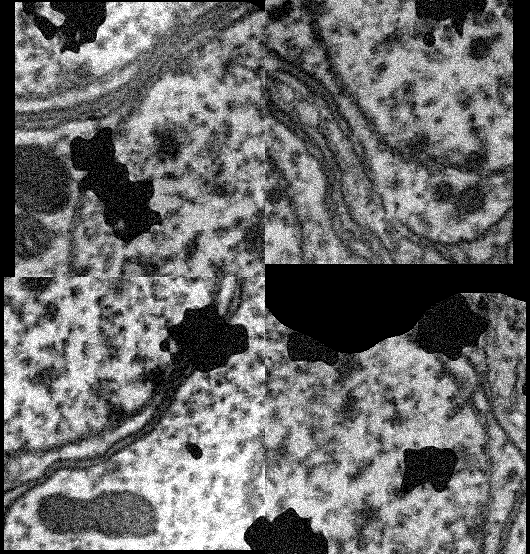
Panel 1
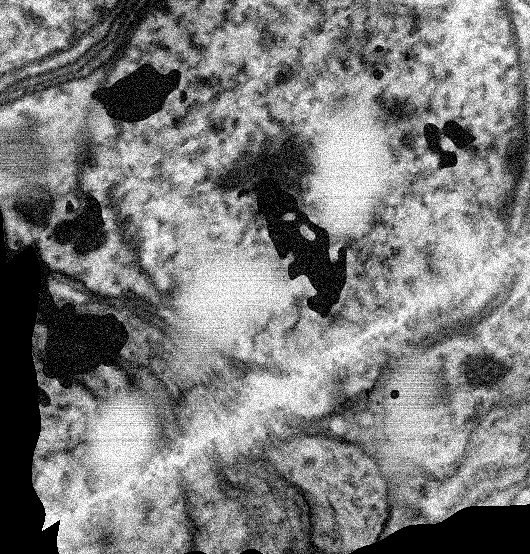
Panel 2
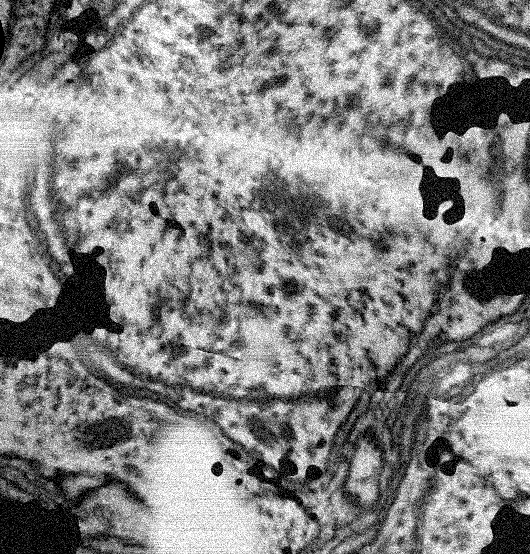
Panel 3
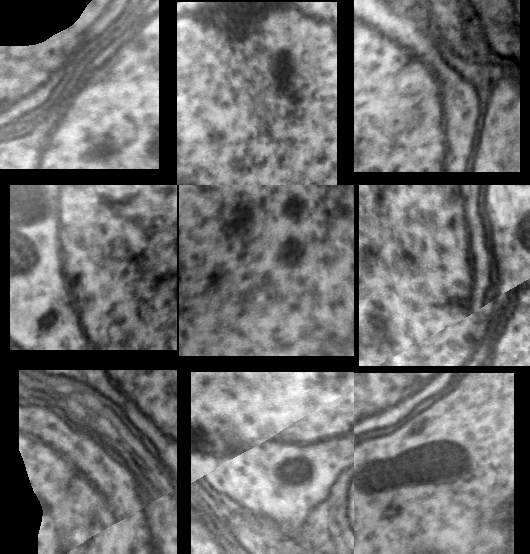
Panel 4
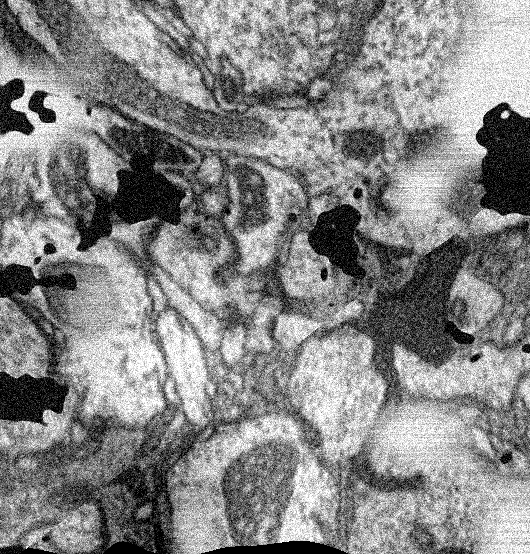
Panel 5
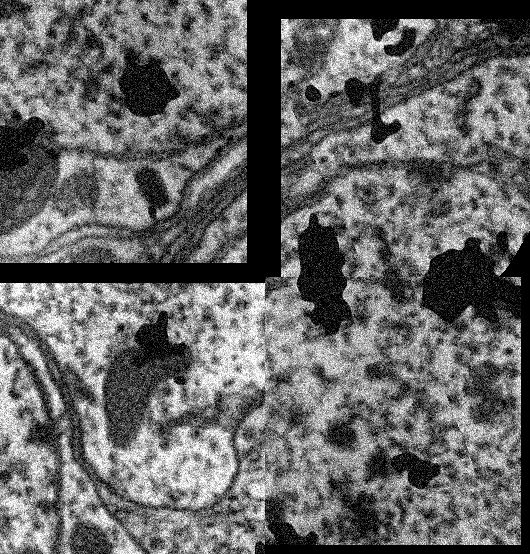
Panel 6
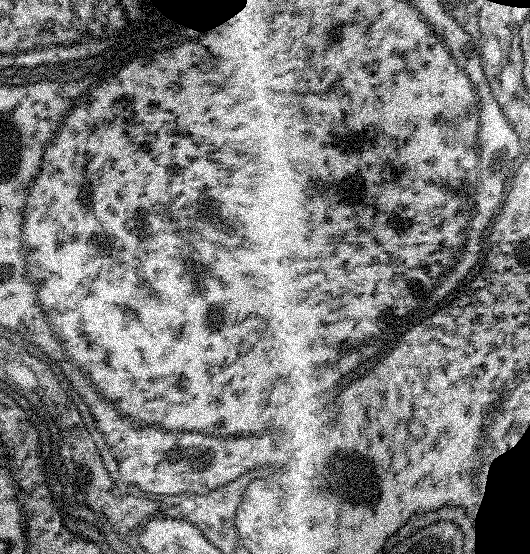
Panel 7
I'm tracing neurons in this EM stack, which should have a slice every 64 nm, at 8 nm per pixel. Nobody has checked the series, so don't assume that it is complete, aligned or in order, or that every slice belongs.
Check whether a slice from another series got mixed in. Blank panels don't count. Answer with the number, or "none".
5

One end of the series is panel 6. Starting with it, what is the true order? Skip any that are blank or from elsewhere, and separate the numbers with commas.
6, 4, 1, 7, 3, 2

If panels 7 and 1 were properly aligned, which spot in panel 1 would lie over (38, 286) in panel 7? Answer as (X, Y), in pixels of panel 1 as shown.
(320, 18)

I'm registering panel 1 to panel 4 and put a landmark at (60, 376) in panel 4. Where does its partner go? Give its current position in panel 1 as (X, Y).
(272, 52)

